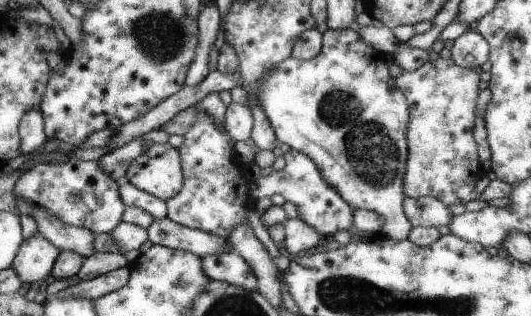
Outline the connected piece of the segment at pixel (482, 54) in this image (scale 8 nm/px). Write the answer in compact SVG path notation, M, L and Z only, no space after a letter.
M471 27L453 42L451 52L451 59L455 64L466 68L477 68L489 59L490 47L481 32Z

